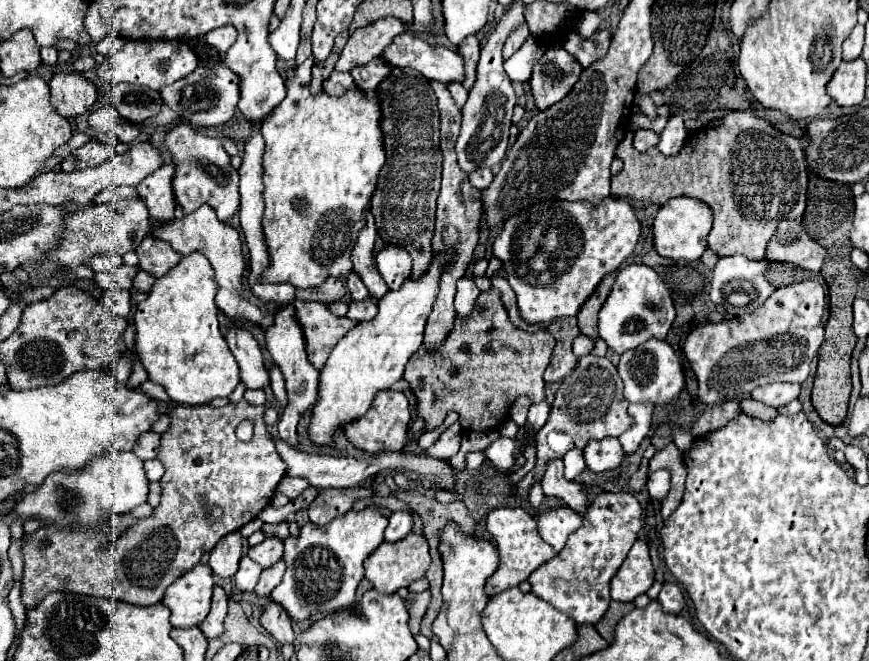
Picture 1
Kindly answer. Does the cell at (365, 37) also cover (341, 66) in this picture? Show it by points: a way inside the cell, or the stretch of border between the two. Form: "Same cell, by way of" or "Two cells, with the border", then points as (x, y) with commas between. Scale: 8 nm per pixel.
Same cell, by way of (348, 47)

